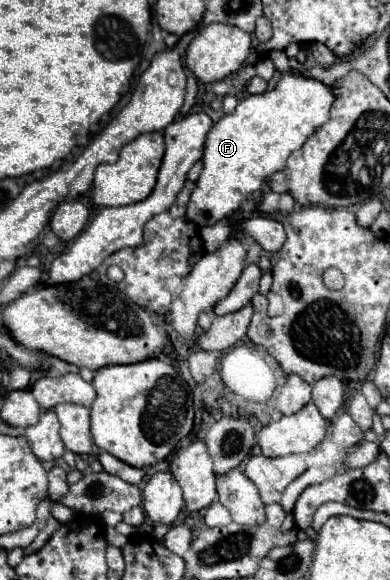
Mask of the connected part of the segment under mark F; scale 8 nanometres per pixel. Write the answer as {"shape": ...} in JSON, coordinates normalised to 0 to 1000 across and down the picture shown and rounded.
{"shape":[[[723,128],[692,159],[641,162],[615,172],[605,190],[549,210],[528,234],[523,290],[503,310],[472,376],[492,379],[508,393],[549,390],[585,376],[585,369],[672,321],[677,307],[723,293],[738,269],[846,203],[851,176],[851,148],[754,128]]]}

